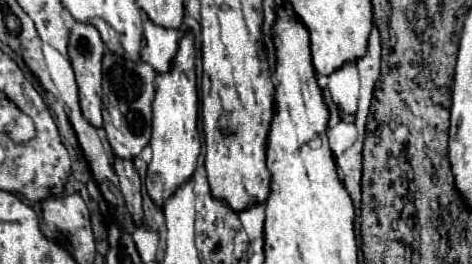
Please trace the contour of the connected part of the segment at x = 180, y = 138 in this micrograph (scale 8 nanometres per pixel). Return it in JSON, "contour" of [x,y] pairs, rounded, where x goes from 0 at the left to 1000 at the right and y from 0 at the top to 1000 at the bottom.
{"contour":[[[394,125],[381,155],[377,201],[369,216],[364,261],[356,277],[331,284],[331,367],[322,390],[322,610],[309,655],[309,716],[318,754],[343,784],[356,746],[390,693],[407,678],[415,610],[424,587],[424,511],[415,489],[419,451],[419,337],[411,277],[411,140]]]}

